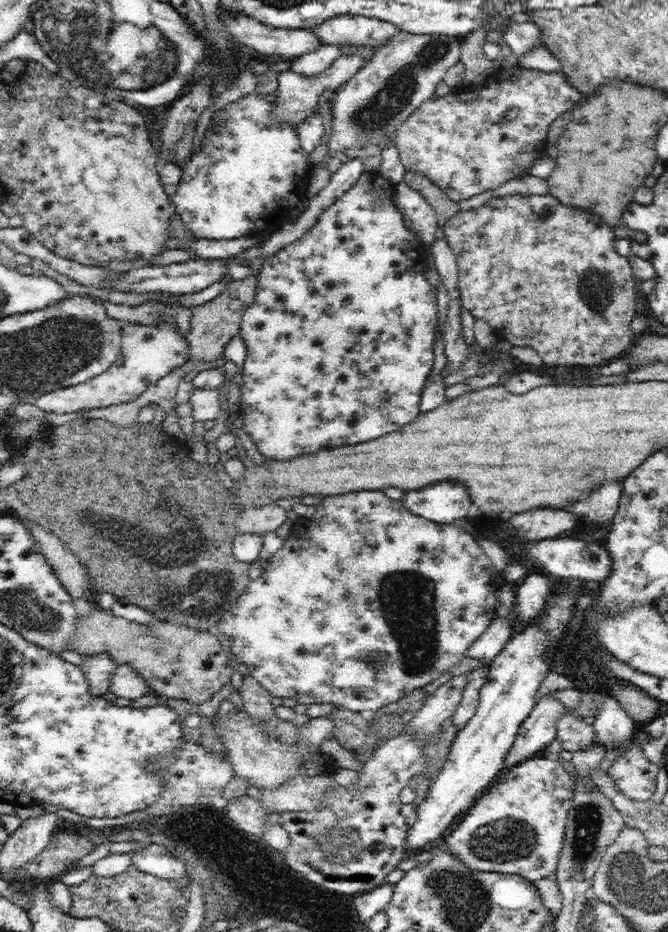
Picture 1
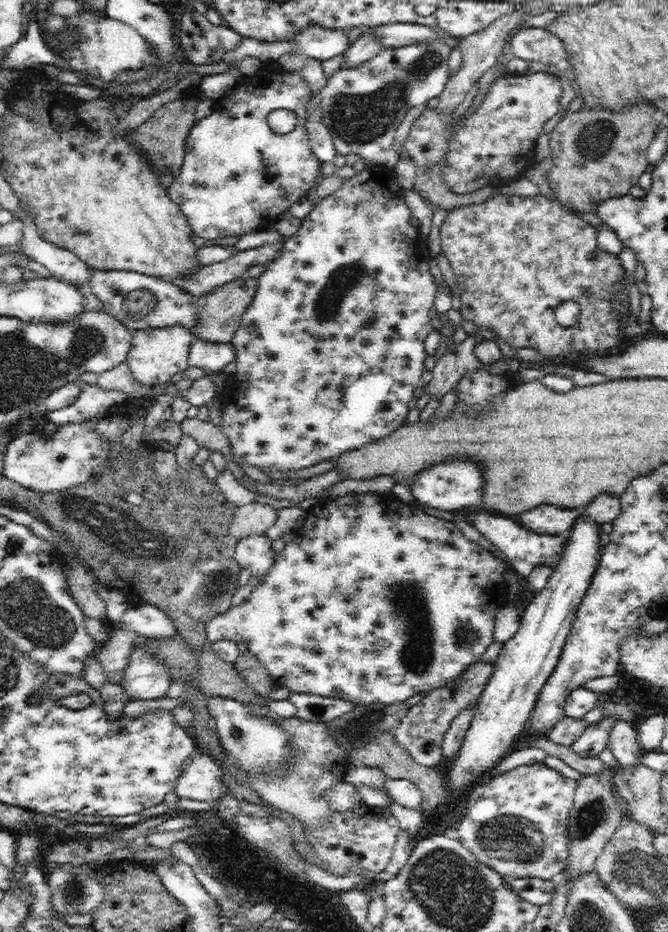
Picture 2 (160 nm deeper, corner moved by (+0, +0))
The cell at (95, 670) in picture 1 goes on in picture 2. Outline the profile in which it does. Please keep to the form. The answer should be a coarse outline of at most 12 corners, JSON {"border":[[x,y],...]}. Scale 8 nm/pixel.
{"border":[[116,629],[96,658],[111,684],[124,678],[140,639],[134,629]]}

